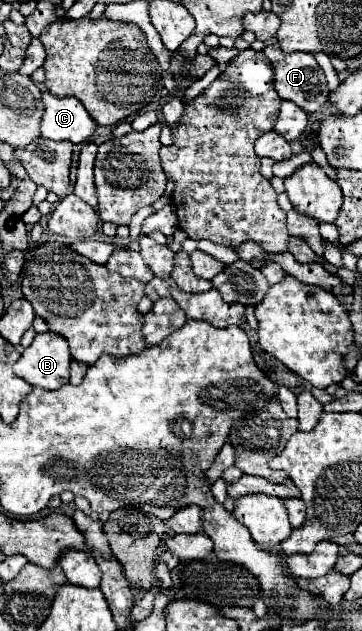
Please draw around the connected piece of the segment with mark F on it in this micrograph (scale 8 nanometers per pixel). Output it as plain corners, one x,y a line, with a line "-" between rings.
266,46
264,54
274,66
274,90
278,92
278,96
282,100
294,102
296,106
300,106
306,112
320,110
320,106
328,100
328,86
326,86
324,72
318,66
318,62
314,60
314,56
306,54
306,52
284,54
278,46

